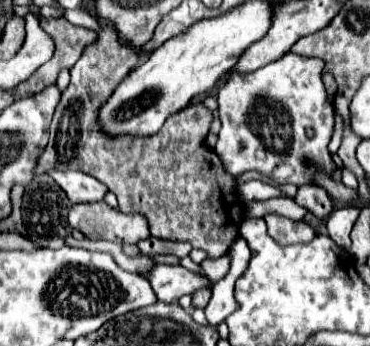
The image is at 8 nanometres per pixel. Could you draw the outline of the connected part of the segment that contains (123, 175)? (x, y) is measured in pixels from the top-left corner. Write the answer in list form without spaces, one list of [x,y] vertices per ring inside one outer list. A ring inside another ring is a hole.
[[[100,21],[100,31],[96,33],[96,41],[82,51],[78,63],[70,69],[72,75],[70,85],[64,89],[60,103],[54,111],[54,119],[50,125],[50,139],[38,159],[34,175],[48,173],[52,169],[60,169],[60,171],[78,169],[82,173],[88,173],[98,181],[102,181],[118,197],[118,207],[124,213],[142,213],[148,219],[150,233],[154,237],[168,239],[168,241],[188,241],[192,243],[192,247],[204,249],[212,259],[218,259],[228,253],[232,241],[238,237],[238,225],[242,223],[242,205],[236,197],[234,185],[240,181],[259,179],[262,175],[250,171],[238,177],[230,177],[228,173],[224,173],[218,155],[204,145],[212,121],[212,113],[202,103],[192,103],[180,113],[170,115],[164,127],[152,137],[146,139],[102,137],[102,131],[98,129],[98,121],[96,121],[98,105],[102,105],[102,101],[106,101],[106,97],[114,93],[118,83],[136,65],[138,65],[138,51],[126,45],[108,21]]]

